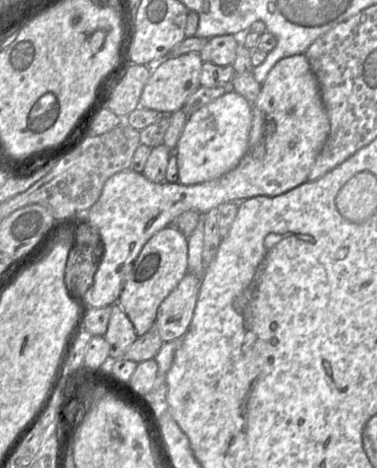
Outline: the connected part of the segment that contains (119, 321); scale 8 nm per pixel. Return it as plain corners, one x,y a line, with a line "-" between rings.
118,303
111,306
111,315
104,337
109,344
111,359
123,358
127,349
138,337
132,322

